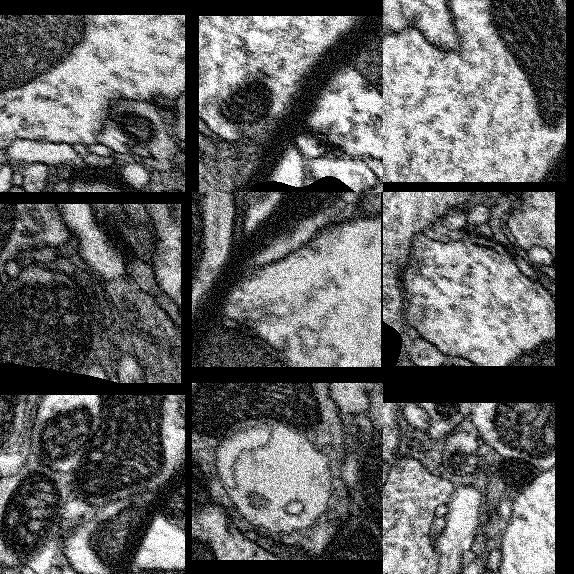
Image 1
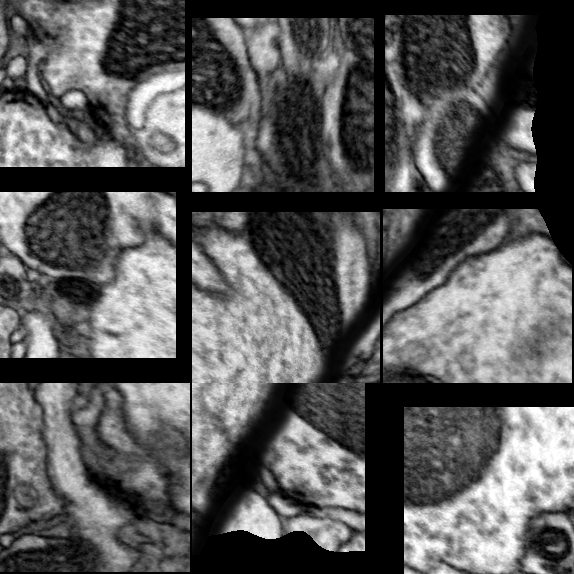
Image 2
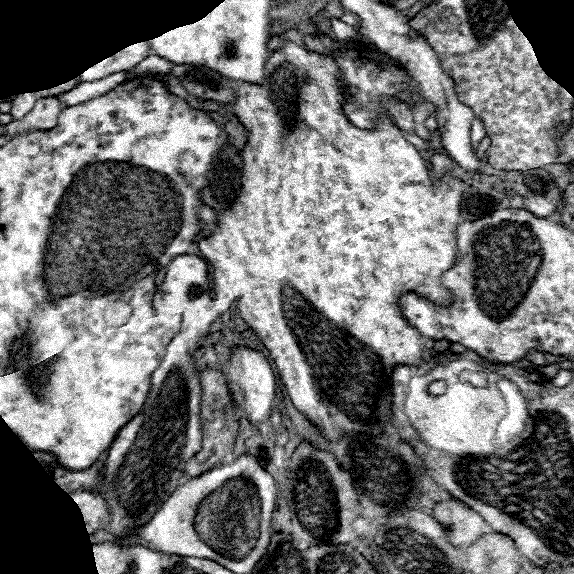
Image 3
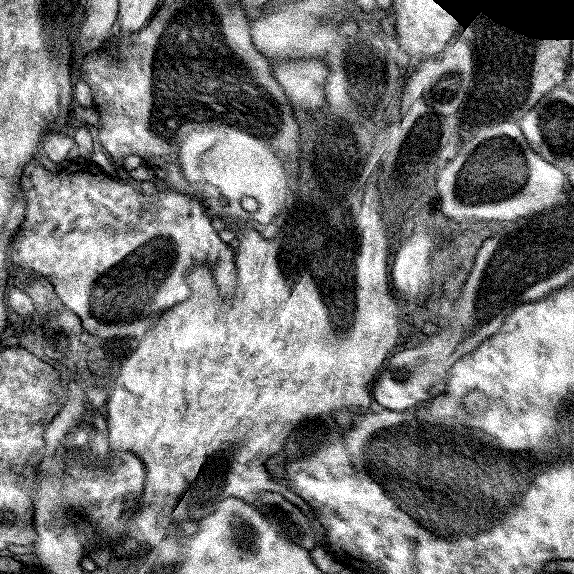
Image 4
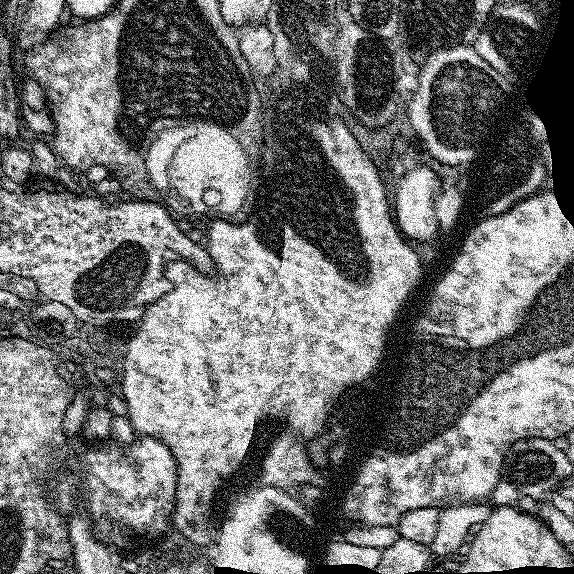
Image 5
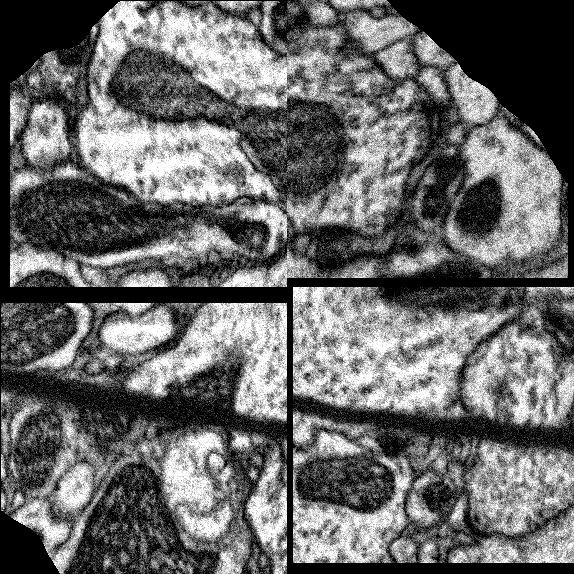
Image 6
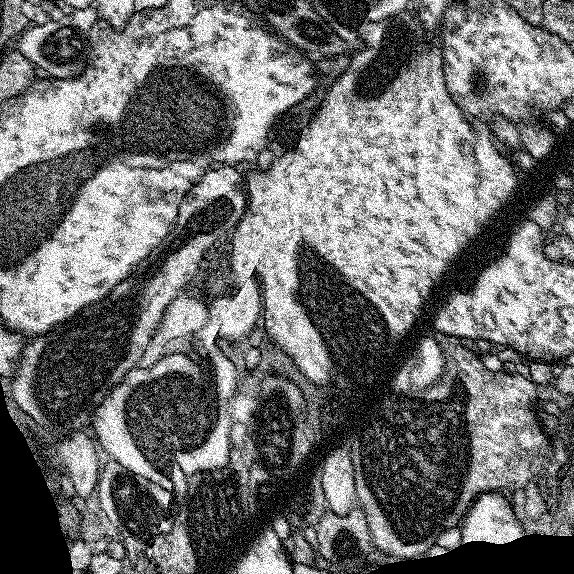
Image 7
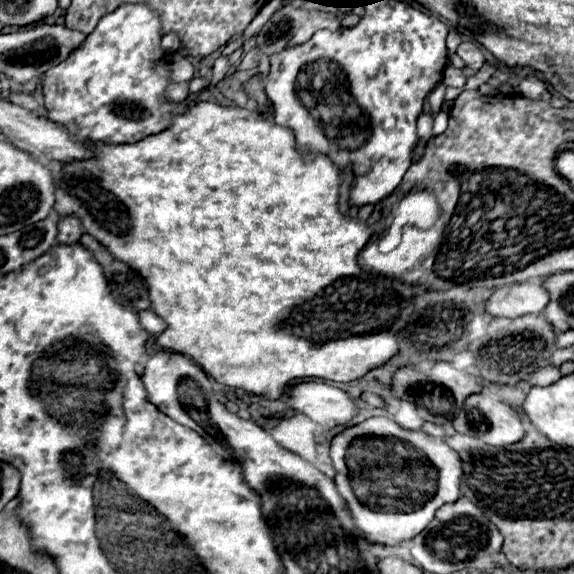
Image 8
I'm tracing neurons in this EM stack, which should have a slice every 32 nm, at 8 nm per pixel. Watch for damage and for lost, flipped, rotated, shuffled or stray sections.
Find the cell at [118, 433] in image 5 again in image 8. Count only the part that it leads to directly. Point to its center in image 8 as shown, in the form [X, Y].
[176, 94]

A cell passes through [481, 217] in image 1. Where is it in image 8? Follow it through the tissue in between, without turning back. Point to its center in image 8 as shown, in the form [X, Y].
[456, 79]

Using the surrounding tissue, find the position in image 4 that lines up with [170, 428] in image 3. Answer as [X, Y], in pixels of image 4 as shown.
[501, 273]

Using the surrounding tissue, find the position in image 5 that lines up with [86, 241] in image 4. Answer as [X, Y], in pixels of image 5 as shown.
[62, 250]

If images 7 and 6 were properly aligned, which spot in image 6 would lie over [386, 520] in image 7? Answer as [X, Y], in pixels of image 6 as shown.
[69, 561]

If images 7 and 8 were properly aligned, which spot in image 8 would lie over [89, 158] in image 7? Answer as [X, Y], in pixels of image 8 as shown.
[102, 479]

